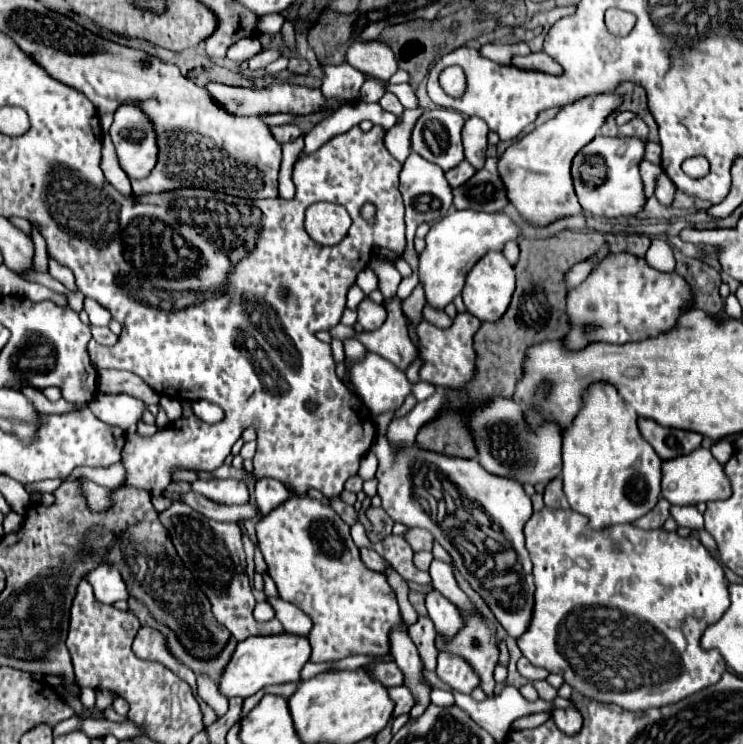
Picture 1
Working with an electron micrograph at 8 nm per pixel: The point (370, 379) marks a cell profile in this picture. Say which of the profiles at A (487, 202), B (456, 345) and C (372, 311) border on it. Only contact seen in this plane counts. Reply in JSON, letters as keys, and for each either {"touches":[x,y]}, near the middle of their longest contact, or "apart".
{"A":"apart","B":{"touches":[428,383]},"C":"apart"}

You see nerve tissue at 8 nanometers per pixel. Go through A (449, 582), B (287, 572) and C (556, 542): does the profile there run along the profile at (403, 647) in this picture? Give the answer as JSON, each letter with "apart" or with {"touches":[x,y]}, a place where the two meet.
{"A":"apart","B":{"touches":[390,636]},"C":"apart"}

